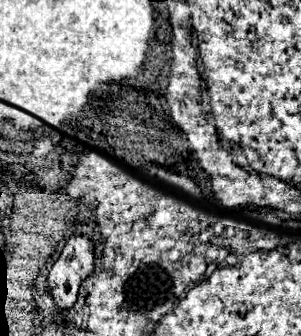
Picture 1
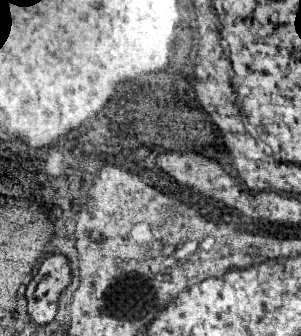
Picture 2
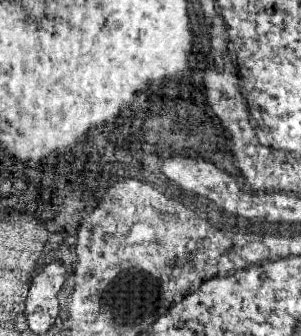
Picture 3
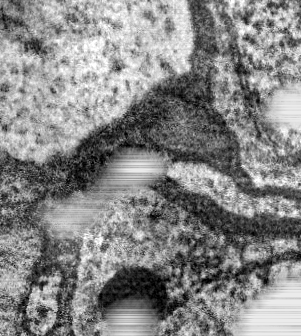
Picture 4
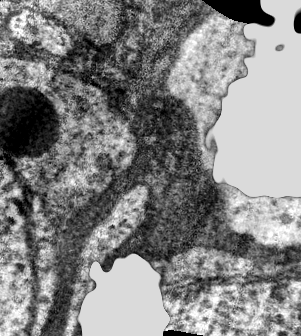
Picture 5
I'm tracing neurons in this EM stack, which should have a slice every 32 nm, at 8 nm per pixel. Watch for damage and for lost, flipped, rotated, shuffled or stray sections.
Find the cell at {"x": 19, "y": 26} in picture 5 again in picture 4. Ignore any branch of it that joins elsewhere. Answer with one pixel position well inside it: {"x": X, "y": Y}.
{"x": 42, "y": 306}

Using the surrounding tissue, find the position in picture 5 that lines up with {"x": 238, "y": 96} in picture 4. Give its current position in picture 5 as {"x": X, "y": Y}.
{"x": 201, "y": 269}

